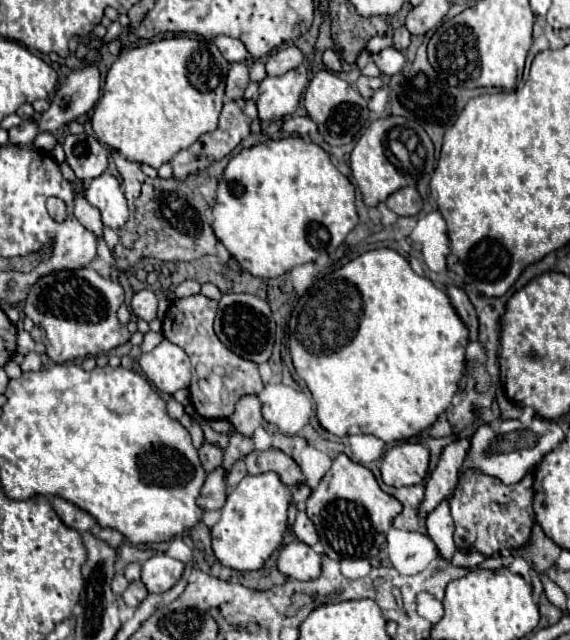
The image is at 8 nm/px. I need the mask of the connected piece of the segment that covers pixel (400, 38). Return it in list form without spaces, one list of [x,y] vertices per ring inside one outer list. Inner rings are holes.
[[[401,26],[401,28],[397,28],[395,30],[395,36],[393,36],[393,46],[397,48],[397,50],[405,50],[407,46],[409,46],[409,38],[411,38],[411,34],[409,34],[409,30],[405,28],[405,26]]]

